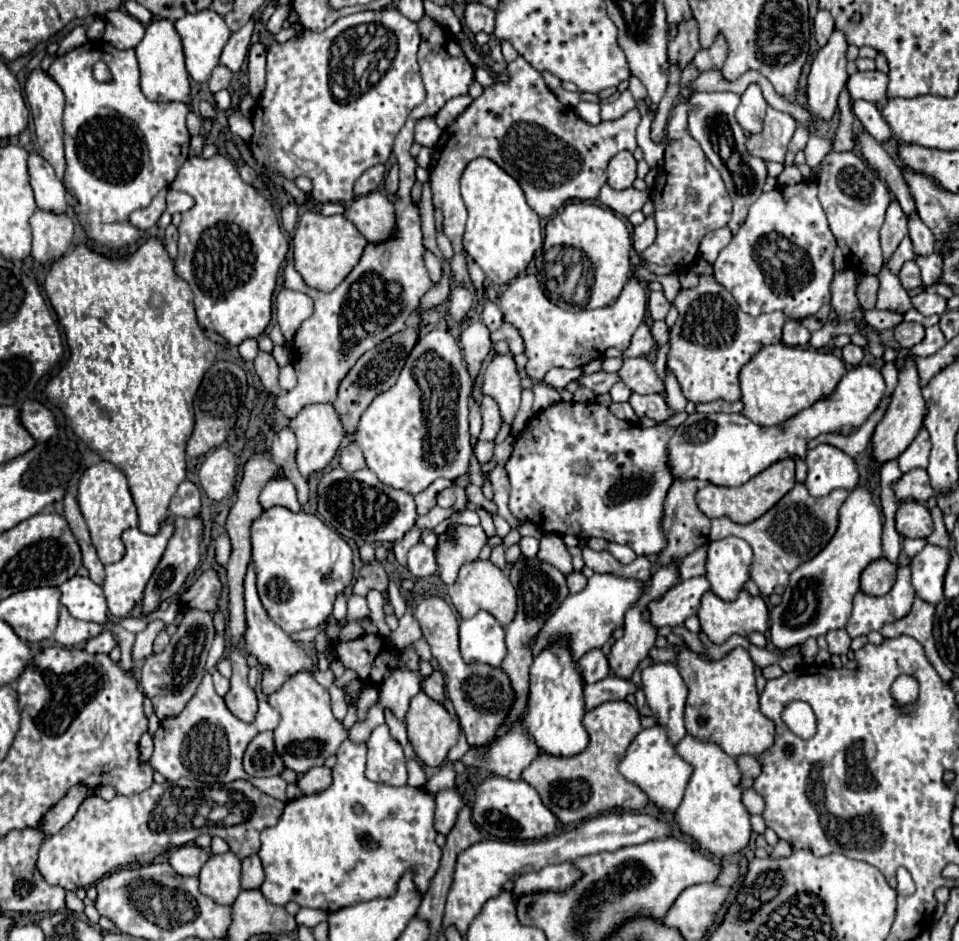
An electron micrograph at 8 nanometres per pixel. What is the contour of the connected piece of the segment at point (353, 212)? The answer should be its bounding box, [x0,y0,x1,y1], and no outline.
[344,190,396,244]

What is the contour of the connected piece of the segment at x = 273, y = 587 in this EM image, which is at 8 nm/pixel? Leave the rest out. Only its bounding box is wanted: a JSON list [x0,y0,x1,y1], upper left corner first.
[252,506,354,634]

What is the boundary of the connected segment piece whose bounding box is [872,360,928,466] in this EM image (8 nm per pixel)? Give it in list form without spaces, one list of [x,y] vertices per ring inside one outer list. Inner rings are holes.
[[[906,360],[902,364],[902,368],[898,370],[898,386],[892,394],[892,400],[886,408],[884,418],[878,422],[874,434],[872,434],[872,452],[874,452],[874,464],[880,466],[886,460],[898,458],[910,444],[912,440],[918,436],[922,422],[928,414],[924,396],[922,396],[922,386],[920,386],[920,376],[918,376],[918,368],[914,360]]]

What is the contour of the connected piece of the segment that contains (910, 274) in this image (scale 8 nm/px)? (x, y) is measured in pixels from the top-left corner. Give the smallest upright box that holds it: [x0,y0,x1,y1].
[898,260,922,290]

